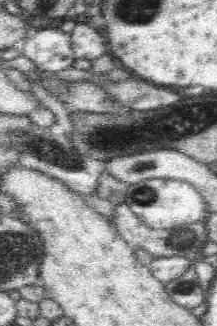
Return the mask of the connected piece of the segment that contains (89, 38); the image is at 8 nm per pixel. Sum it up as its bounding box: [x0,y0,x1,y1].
[69,19,108,60]

